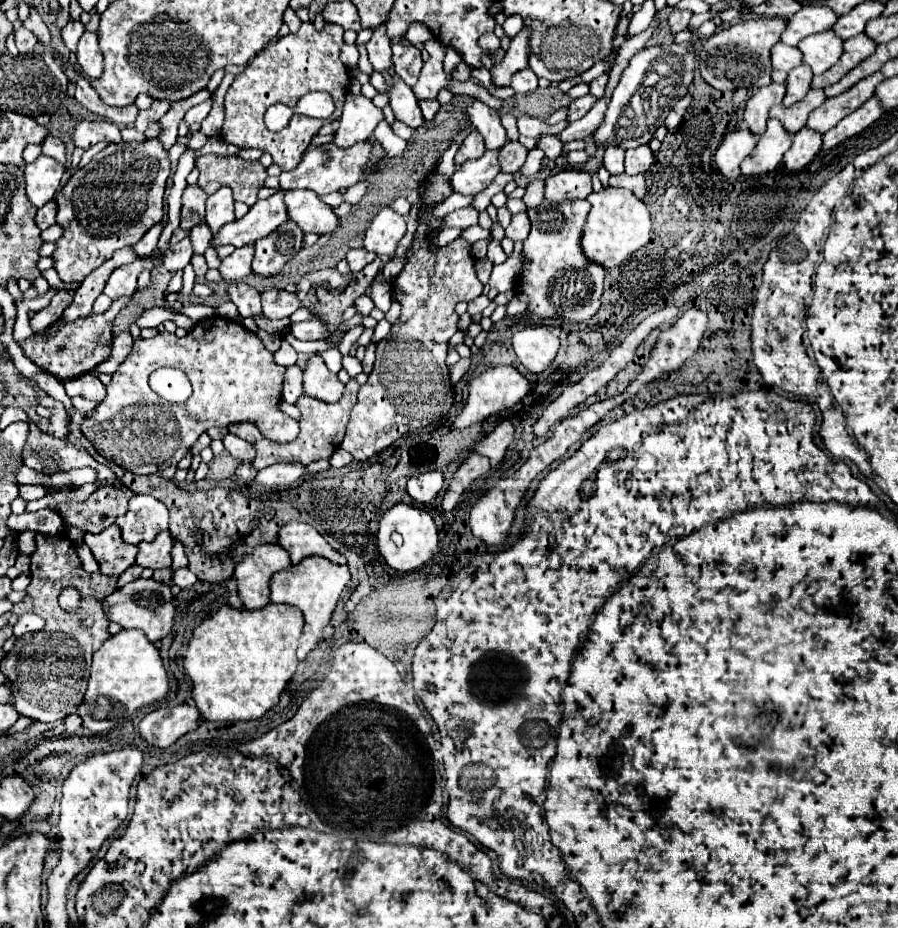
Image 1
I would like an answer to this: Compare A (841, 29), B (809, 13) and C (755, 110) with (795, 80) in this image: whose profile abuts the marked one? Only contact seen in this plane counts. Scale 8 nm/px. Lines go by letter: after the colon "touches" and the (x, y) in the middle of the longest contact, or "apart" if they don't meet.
A: apart
B: apart
C: touches (784, 94)

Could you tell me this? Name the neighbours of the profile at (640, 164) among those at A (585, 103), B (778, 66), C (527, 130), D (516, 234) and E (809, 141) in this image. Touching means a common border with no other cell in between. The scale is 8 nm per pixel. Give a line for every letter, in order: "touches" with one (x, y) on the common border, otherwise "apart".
A: apart
B: apart
C: apart
D: apart
E: apart

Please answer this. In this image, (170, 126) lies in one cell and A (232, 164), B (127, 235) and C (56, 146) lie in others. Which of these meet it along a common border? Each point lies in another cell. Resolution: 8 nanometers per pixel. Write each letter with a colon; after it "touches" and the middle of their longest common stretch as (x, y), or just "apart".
A: apart
B: touches (161, 143)
C: apart

